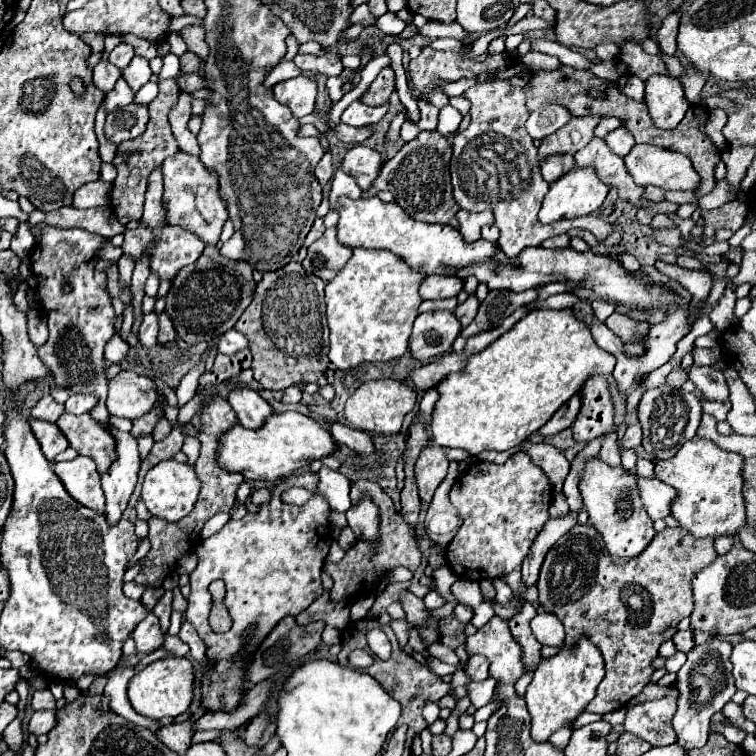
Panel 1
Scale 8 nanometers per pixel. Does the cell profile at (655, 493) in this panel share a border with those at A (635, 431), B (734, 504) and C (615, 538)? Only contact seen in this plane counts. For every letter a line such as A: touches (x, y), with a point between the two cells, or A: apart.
A: apart
B: touches (672, 490)
C: touches (640, 499)

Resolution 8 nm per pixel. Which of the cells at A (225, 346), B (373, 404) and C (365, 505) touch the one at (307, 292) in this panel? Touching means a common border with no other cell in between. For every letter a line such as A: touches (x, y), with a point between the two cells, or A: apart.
A: touches (244, 334)
B: apart
C: apart

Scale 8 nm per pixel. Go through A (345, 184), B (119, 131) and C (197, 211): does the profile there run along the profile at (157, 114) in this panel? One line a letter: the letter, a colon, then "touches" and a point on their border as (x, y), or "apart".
A: apart
B: touches (141, 132)
C: touches (168, 157)

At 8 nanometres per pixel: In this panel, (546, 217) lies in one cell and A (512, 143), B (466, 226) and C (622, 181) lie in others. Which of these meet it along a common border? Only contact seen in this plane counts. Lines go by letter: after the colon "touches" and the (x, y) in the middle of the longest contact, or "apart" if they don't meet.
A: touches (558, 219)
B: apart
C: touches (595, 173)

